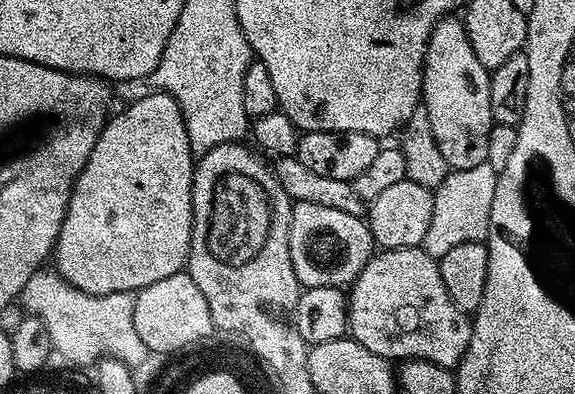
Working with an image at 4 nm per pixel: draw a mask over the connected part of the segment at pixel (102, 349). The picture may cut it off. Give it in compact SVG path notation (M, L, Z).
M42 267L27 279L19 298L19 305L30 317L37 317L47 327L47 335L53 344L54 354L73 365L96 366L98 361L112 359L121 361L130 367L138 367L151 357L148 347L139 339L139 331L135 331L135 296L133 293L112 293L111 295L91 295L87 291L79 291L67 279L57 274L56 268Z

